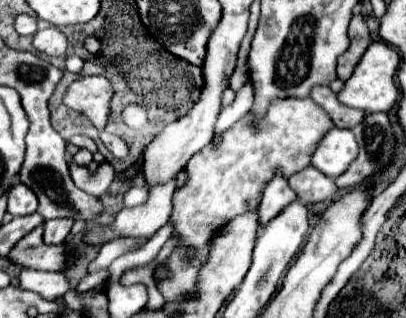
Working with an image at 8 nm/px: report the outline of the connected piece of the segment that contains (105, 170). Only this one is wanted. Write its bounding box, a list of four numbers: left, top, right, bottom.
[69,159,115,195]

